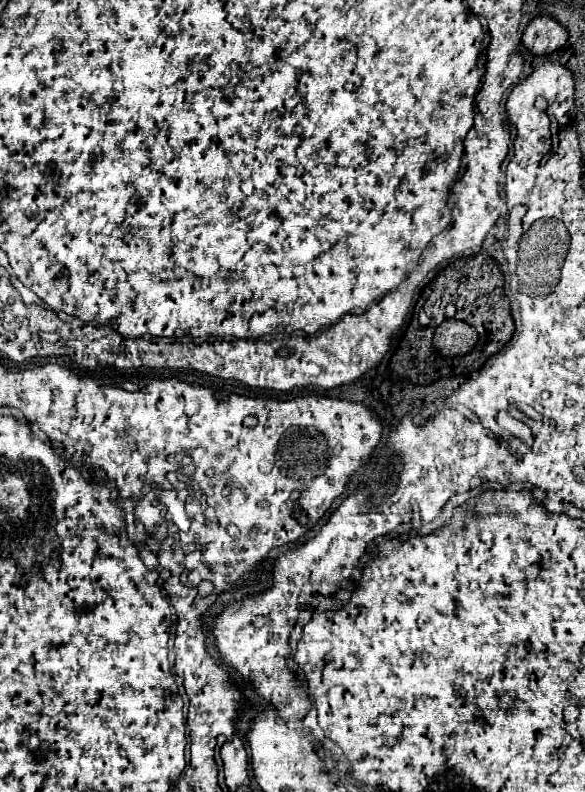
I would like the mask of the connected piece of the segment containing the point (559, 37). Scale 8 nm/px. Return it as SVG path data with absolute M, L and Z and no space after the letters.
M535 17L527 25L521 41L523 47L529 49L533 55L551 55L567 43L567 37L567 31L555 19Z

